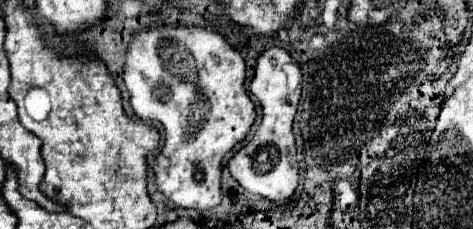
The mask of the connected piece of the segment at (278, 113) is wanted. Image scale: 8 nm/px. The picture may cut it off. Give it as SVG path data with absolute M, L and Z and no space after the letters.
M282 47L264 49L256 59L254 77L250 81L250 93L262 105L262 123L254 137L244 145L230 161L228 169L232 177L250 193L262 195L270 201L286 201L294 195L298 185L298 161L292 133L292 121L298 109L302 91L302 69L292 55Z

